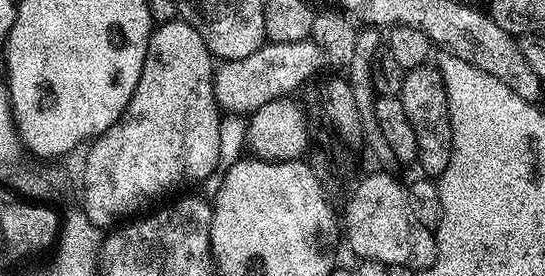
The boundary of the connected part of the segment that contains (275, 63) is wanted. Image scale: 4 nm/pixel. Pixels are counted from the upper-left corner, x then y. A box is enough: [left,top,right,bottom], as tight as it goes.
[214,39,328,114]

